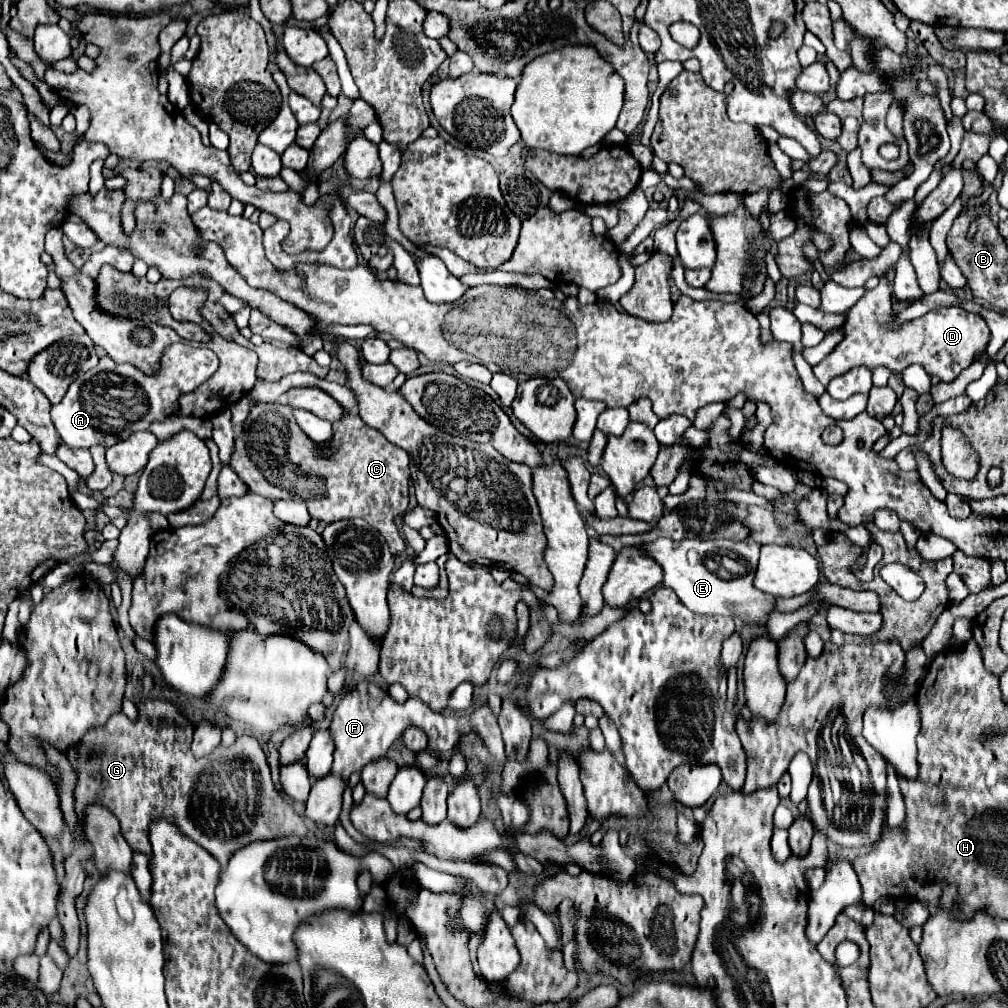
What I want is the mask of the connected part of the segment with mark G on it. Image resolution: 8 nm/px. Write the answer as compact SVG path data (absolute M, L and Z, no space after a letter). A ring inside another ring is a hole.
M157 699L139 701L139 719L137 719L135 723L131 723L123 713L119 713L117 717L113 717L111 723L107 723L107 725L103 725L103 727L93 727L93 729L89 729L87 735L81 739L81 743L71 745L71 747L65 751L67 759L71 761L71 765L73 765L75 771L77 771L77 777L79 777L77 789L75 789L75 811L77 811L77 815L81 817L79 811L81 811L87 803L99 801L101 805L105 805L107 809L111 809L111 813L115 813L121 823L125 823L125 837L127 837L129 841L133 841L131 847L133 847L135 851L139 851L139 853L149 855L149 857L151 857L151 845L149 845L149 839L147 839L147 831L149 831L147 825L149 825L153 819L167 817L169 821L177 823L177 827L179 827L185 835L189 835L193 841L205 843L205 849L207 849L223 867L225 867L225 863L229 861L231 853L235 853L237 849L241 849L243 845L249 845L249 843L253 843L253 841L275 839L275 837L283 837L283 835L303 835L303 837L307 835L307 825L303 825L301 819L291 817L291 813L285 817L285 811L277 811L279 793L277 793L277 789L275 789L275 785L273 785L273 781L271 781L271 771L269 771L267 757L265 757L265 753L263 753L263 749L261 749L261 745L259 745L259 741L257 741L255 737L249 737L249 735L237 737L237 741L235 741L231 747L221 747L221 745L219 745L209 757L203 757L203 759L195 759L195 757L193 757L193 753L191 753L191 737L193 737L193 723L191 723L173 703L169 703L169 701L157 701ZM151 721L159 721L159 725L155 725L155 729L151 729Z

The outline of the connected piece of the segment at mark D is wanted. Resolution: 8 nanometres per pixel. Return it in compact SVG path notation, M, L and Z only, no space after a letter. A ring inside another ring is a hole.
M881 277L879 285L873 291L865 293L845 315L845 339L819 365L813 367L815 377L823 385L829 385L833 377L847 373L857 365L865 365L871 369L877 365L887 365L891 371L903 371L913 363L923 365L929 375L937 375L941 381L953 381L965 367L973 363L975 353L985 351L991 337L987 323L979 315L967 313L959 307L953 307L951 315L947 309L939 307L903 325L899 331L887 331L887 323L895 319L887 277Z

